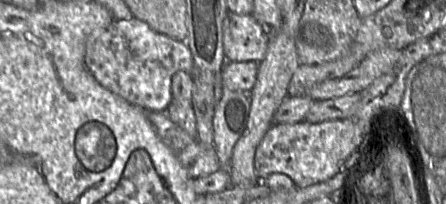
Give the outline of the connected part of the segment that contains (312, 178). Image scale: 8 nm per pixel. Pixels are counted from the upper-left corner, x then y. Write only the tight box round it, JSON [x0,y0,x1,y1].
[254,118,364,188]

